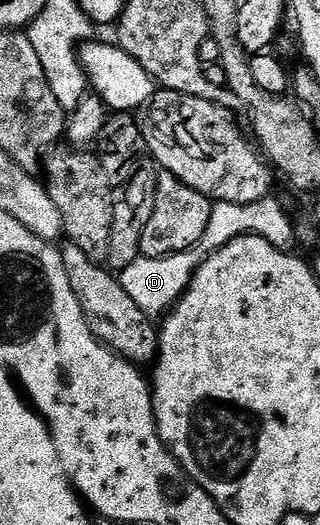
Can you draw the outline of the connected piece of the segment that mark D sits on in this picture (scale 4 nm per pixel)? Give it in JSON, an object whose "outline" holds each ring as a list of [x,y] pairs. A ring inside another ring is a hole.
{"outline":[[[270,196],[255,204],[216,203],[211,212],[211,220],[207,224],[207,232],[203,232],[203,240],[198,246],[162,258],[139,257],[131,264],[127,264],[127,268],[119,271],[119,281],[127,291],[127,296],[131,296],[131,300],[135,300],[139,308],[143,308],[148,318],[157,320],[168,314],[173,303],[184,294],[186,286],[193,279],[194,272],[201,267],[201,263],[231,240],[244,234],[258,234],[259,237],[266,238],[275,248],[286,252],[292,251],[293,245],[298,245],[299,242],[295,222],[285,215],[284,208],[275,199],[276,197]]]}

